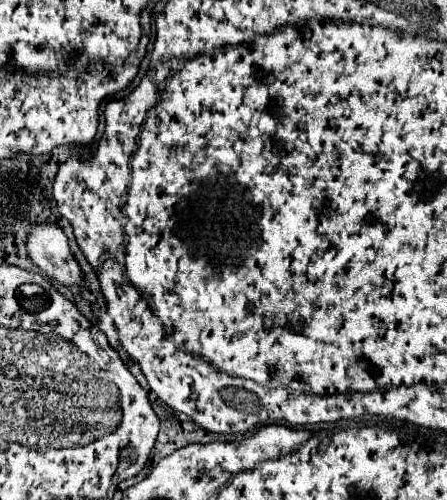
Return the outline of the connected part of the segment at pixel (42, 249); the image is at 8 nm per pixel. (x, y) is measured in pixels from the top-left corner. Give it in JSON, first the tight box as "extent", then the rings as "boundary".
{"extent":[26,224,82,284],"boundary":[[[40,224],[28,230],[26,250],[30,260],[50,278],[68,284],[82,284],[82,270],[74,260],[64,230],[56,224]]]}

